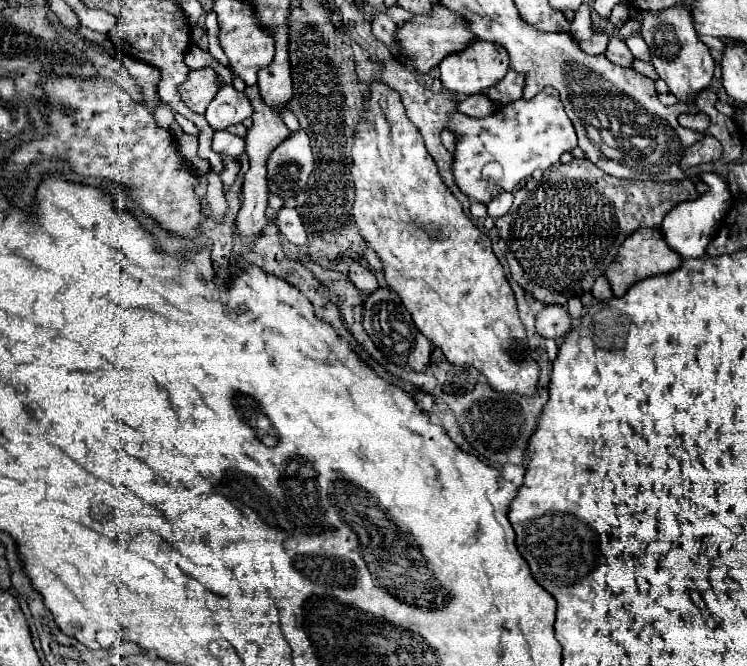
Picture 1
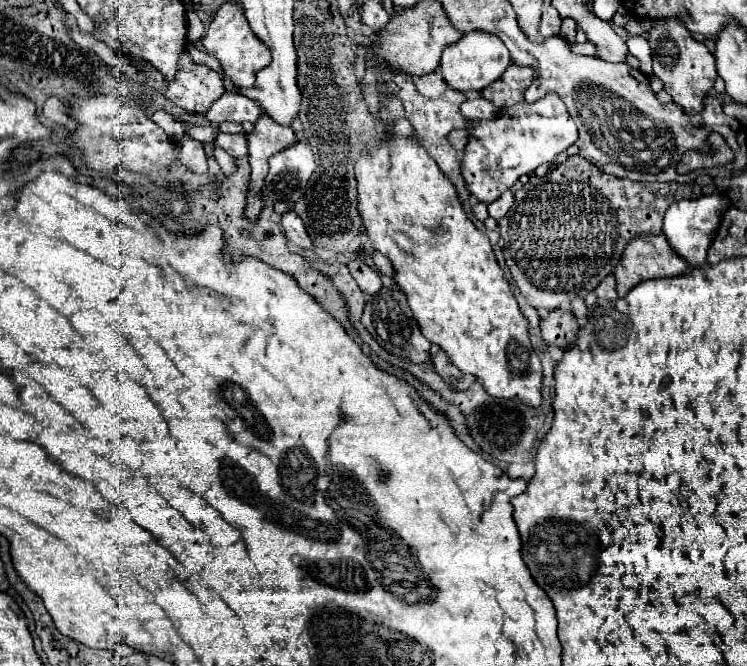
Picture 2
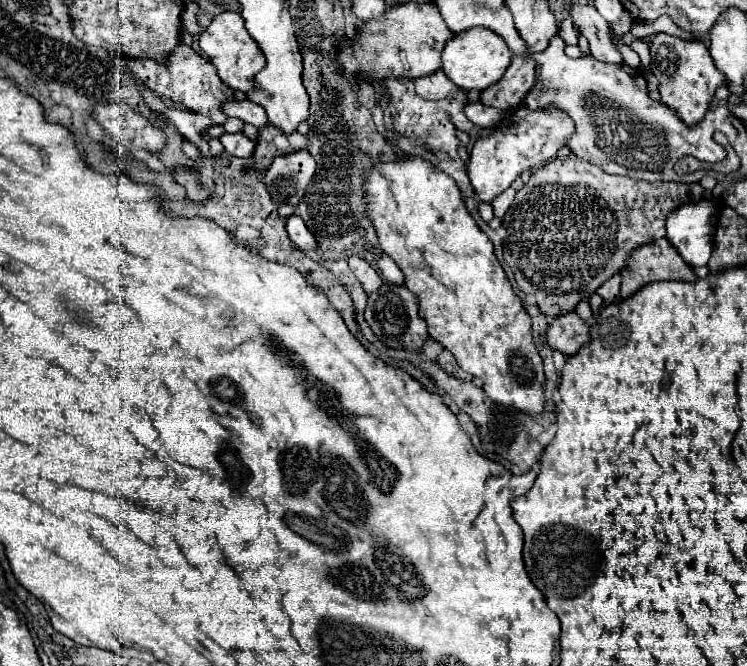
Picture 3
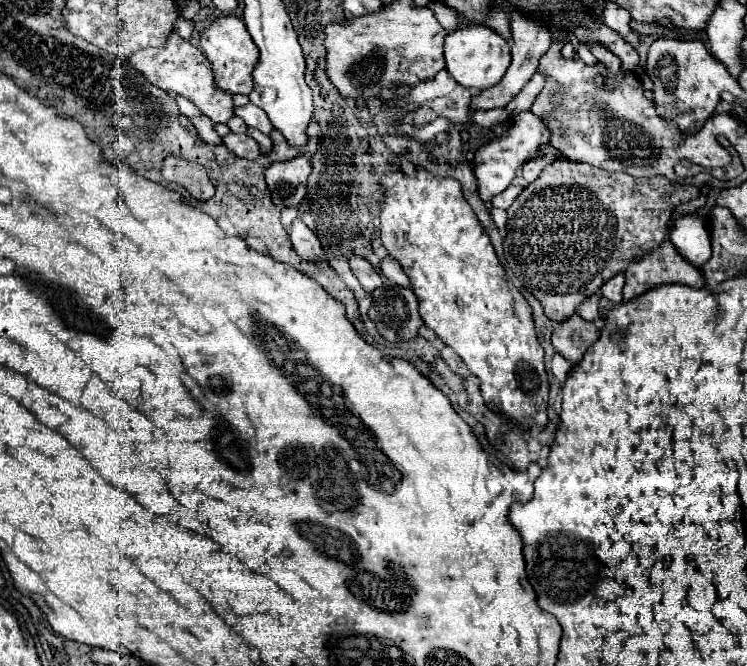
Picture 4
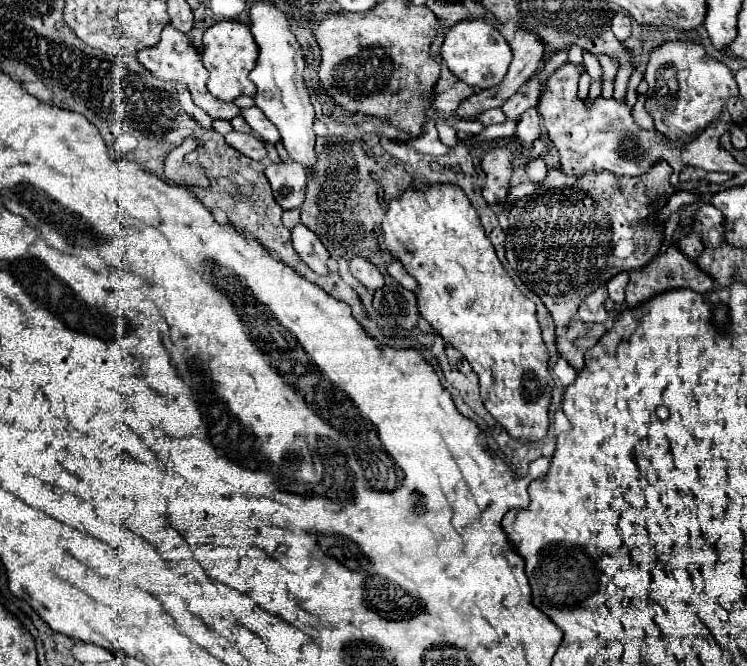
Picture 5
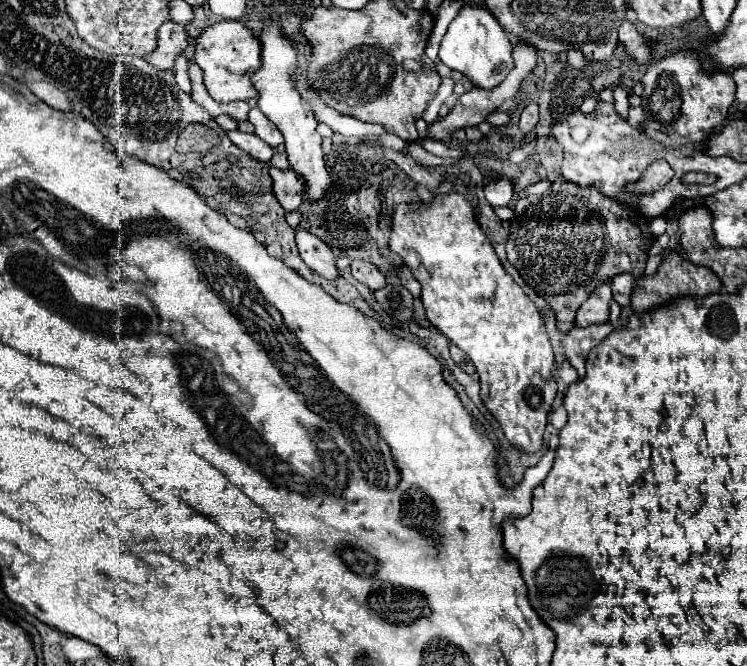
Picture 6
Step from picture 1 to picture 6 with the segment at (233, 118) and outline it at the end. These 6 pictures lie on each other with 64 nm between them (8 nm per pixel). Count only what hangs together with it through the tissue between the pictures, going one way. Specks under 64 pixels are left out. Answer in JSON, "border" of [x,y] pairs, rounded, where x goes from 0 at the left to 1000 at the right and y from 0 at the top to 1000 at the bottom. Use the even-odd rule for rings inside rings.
{"border":[[[337,162],[335,171],[332,171],[332,180],[340,186],[343,192],[343,201],[364,222],[375,219],[378,216],[378,198],[345,165],[345,162]]]}

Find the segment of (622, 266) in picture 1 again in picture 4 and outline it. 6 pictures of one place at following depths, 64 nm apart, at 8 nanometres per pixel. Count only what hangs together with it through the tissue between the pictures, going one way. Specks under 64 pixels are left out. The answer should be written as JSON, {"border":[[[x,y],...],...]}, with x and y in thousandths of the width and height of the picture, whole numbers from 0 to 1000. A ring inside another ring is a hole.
{"border":[[[889,363],[881,375],[865,381],[857,393],[849,393],[838,402],[838,429],[835,450],[859,444],[862,435],[886,429],[886,426],[916,426],[926,432],[942,432],[942,417],[932,399],[918,393],[900,363]]]}

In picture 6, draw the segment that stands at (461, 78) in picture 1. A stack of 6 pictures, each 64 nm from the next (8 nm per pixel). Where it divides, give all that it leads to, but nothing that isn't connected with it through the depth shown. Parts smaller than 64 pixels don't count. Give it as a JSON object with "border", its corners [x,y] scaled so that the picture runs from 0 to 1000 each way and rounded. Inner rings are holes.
{"border":[[[624,3],[616,12],[613,24],[602,33],[600,48],[589,63],[589,90],[600,102],[618,108],[637,129],[653,135],[667,129],[688,99],[685,66],[680,51],[672,45],[672,39],[656,21],[656,15],[640,3]]]}

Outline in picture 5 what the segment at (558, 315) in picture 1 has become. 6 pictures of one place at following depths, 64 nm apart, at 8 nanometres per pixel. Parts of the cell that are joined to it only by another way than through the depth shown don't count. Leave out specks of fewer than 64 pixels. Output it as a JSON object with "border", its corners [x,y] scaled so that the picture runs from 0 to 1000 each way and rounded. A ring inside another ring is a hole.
{"border":[[[766,480],[752,505],[744,508],[744,520],[752,538],[763,544],[763,550],[774,559],[782,550],[782,532],[790,520],[795,520],[806,502],[811,502],[811,489],[806,486],[782,486],[776,480]]]}

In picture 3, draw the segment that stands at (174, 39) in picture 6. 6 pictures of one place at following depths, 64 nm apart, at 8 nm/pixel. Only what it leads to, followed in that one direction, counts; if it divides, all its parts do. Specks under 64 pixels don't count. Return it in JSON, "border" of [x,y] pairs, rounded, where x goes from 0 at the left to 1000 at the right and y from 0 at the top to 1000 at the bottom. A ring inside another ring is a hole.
{"border":[[[238,66],[225,84],[222,93],[206,93],[206,87],[174,87],[171,90],[171,102],[206,138],[228,147],[230,153],[278,174],[286,186],[300,186],[305,177],[303,171],[297,171],[297,153],[305,153],[308,147],[313,147],[313,138],[297,126],[297,120],[292,117],[284,93],[278,87],[273,87],[270,81],[265,81],[260,72],[249,69],[249,66]]]}

